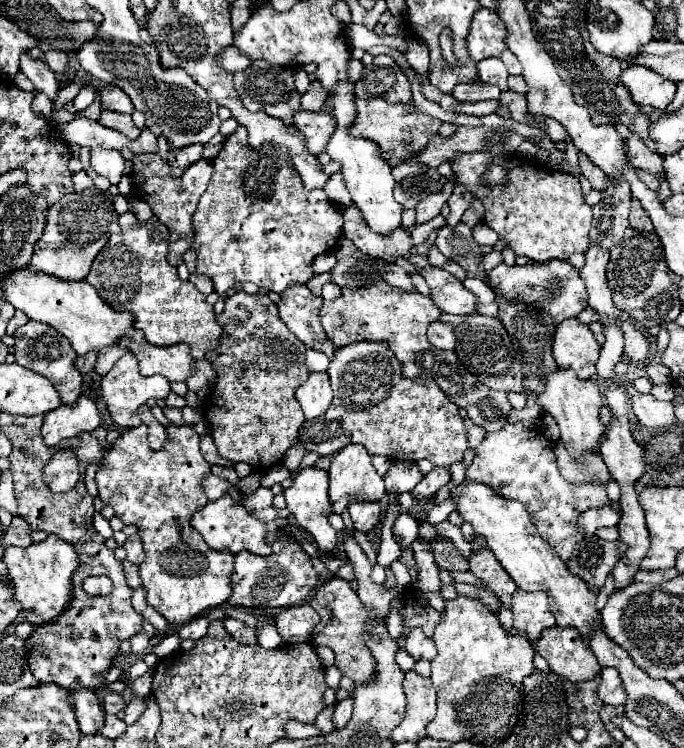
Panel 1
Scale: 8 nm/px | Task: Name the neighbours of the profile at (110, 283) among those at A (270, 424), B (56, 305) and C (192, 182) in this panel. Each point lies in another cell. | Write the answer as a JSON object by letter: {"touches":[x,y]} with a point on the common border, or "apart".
{"A":{"touches":[220,336]},"B":{"touches":[110,305]},"C":{"touches":[168,240]}}

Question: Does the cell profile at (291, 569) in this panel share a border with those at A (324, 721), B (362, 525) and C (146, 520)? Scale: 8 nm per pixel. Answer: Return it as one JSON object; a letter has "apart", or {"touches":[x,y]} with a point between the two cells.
{"A":"apart","B":"apart","C":{"touches":[230,580]}}

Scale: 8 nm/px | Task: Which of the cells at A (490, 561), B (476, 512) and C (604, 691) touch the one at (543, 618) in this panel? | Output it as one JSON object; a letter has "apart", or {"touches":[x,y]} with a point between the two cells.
{"A":{"touches":[511,598]},"B":{"touches":[547,598]},"C":"apart"}

